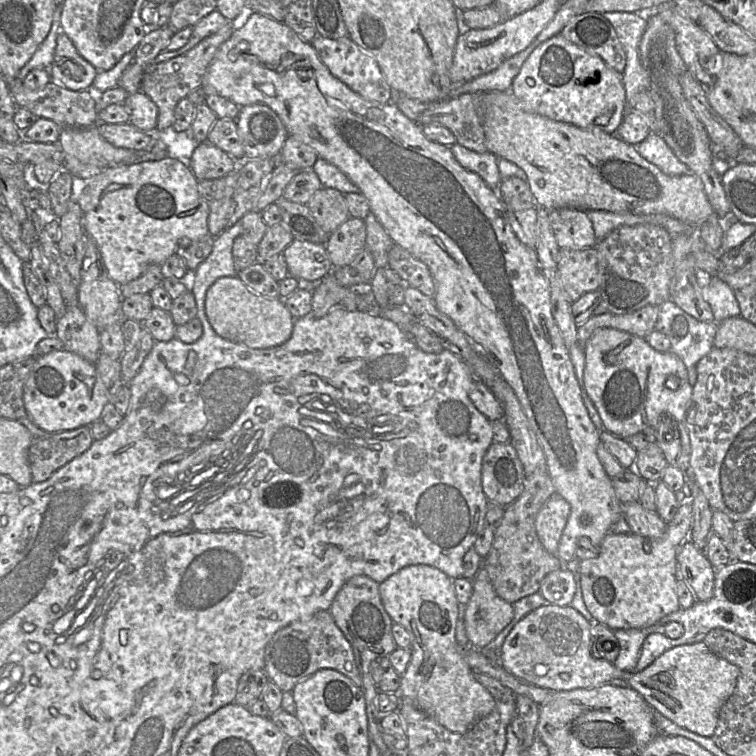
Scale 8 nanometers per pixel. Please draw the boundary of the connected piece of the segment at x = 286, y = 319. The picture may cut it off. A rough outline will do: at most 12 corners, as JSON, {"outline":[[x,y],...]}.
{"outline":[[238,276],[207,291],[214,331],[254,349],[287,342],[295,318],[281,297]]}

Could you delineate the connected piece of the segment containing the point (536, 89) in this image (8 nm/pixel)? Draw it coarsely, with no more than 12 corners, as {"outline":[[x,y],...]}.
{"outline":[[560,34],[510,92],[529,112],[615,134],[623,73]]}

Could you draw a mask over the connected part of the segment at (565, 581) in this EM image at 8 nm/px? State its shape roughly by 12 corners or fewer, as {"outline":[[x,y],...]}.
{"outline":[[565,567],[543,579],[539,593],[548,604],[569,606],[574,573]]}

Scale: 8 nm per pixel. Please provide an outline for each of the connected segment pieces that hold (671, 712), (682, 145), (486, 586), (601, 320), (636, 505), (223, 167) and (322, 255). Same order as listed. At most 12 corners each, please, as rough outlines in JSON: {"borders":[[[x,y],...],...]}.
{"borders":[[[704,642],[673,647],[626,684],[712,737],[739,669]],[[647,15],[639,59],[654,103],[652,133],[730,217],[715,147],[686,100],[674,31]],[[485,568],[472,582],[464,627],[484,648],[512,621],[513,604],[494,590]],[[658,305],[628,314],[592,315],[578,326],[584,347],[601,328],[646,338],[655,329]],[[640,501],[622,503],[632,533],[660,538],[667,524]],[[207,141],[191,157],[197,180],[218,179],[236,171],[237,162]],[[293,239],[290,276],[316,285],[333,270],[326,245]]]}

